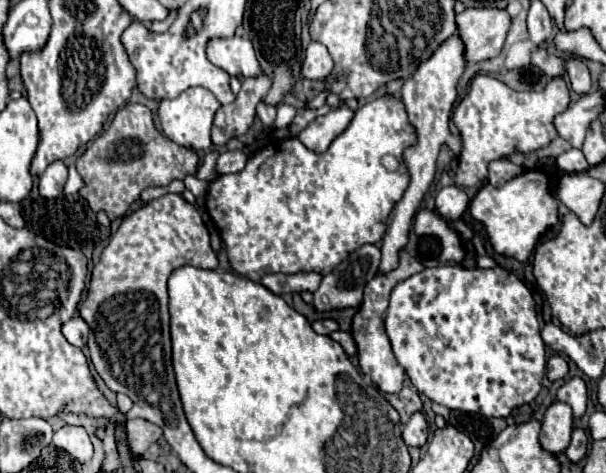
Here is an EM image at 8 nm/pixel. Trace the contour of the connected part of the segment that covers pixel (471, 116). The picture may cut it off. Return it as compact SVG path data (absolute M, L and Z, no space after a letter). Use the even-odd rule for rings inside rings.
M476 76L472 80L470 92L462 98L452 114L456 128L462 138L462 154L458 158L458 168L454 182L458 186L482 184L488 176L488 164L492 160L510 156L514 152L532 152L546 148L558 134L552 126L552 118L562 114L570 104L568 86L562 78L552 78L542 92L516 92L504 82L490 76Z

